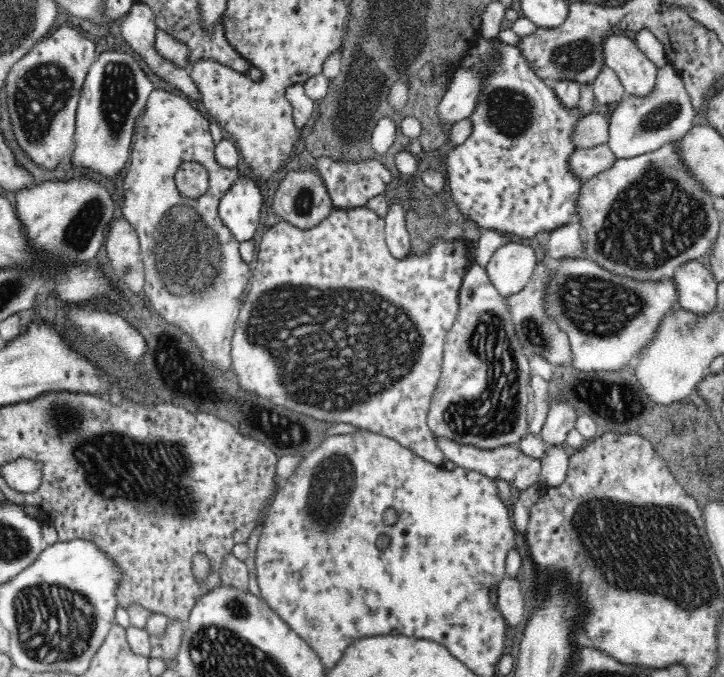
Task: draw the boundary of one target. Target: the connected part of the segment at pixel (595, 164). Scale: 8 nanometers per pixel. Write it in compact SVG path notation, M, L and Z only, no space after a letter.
M609 143L599 144L589 149L578 148L571 156L570 166L587 181L609 171L618 159L620 158L613 153Z

